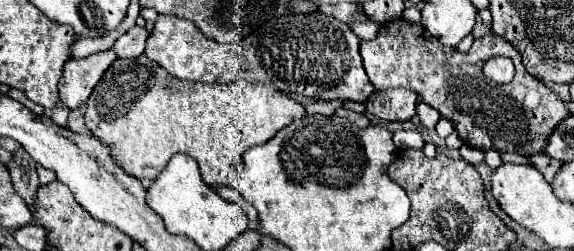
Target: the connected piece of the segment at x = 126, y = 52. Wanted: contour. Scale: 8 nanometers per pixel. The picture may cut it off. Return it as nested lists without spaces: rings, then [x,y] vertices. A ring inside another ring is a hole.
[[[134,25],[130,31],[126,31],[122,37],[116,39],[116,43],[114,43],[112,49],[114,49],[114,53],[118,57],[138,57],[138,55],[144,53],[146,39],[148,39],[146,27]]]

